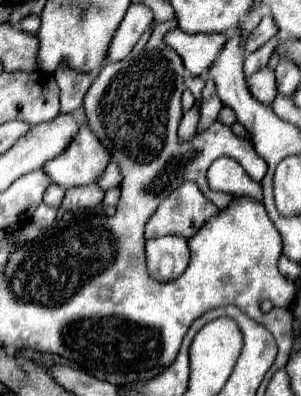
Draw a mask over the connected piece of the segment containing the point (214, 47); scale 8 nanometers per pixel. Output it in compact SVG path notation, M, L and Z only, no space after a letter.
M174 29L166 35L166 45L170 45L184 61L184 67L192 77L206 77L216 57L220 55L228 35L212 33L212 35L188 35L180 29Z

